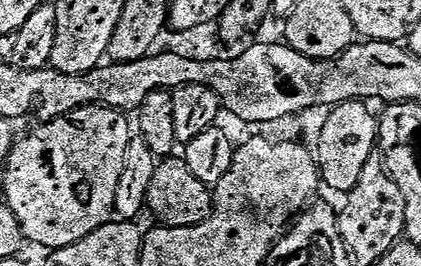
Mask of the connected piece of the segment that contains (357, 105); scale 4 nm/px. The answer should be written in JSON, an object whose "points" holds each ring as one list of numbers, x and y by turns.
{"points":[[362,101,340,103,329,112,326,124,318,135,318,151,316,162,320,179,334,191,348,193,360,181,364,173,364,165,368,165,368,157,376,154,379,120,369,111]]}

